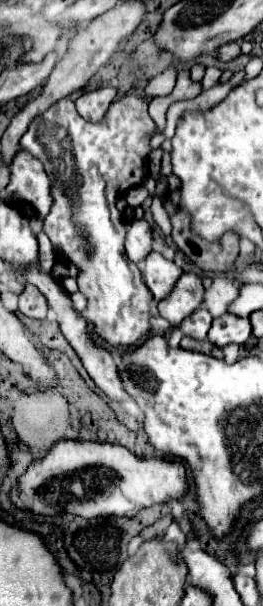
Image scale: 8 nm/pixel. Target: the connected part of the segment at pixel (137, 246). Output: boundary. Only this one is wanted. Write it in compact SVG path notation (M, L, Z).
M145 219L135 221L125 237L125 253L129 261L141 263L151 253L151 243L153 243L153 237L151 237L149 223Z

